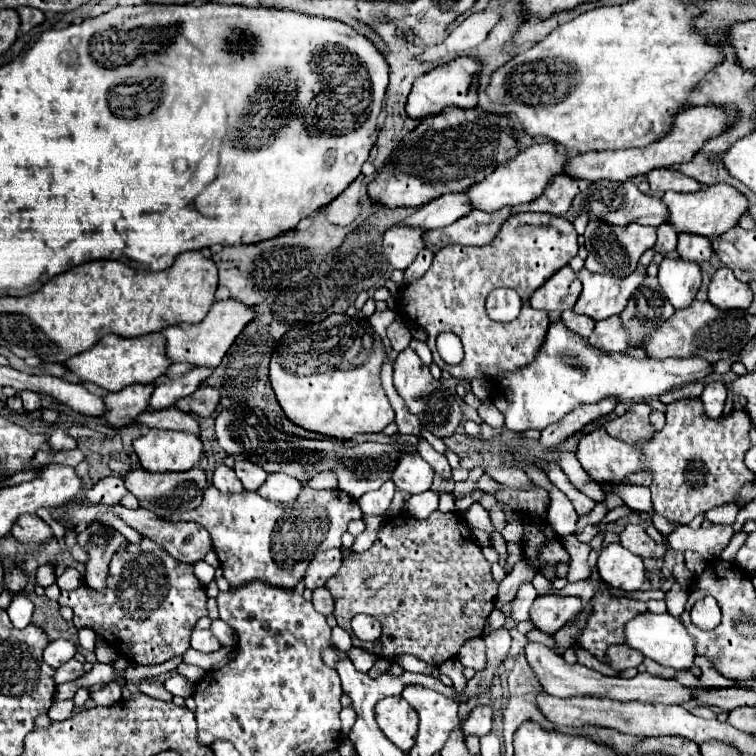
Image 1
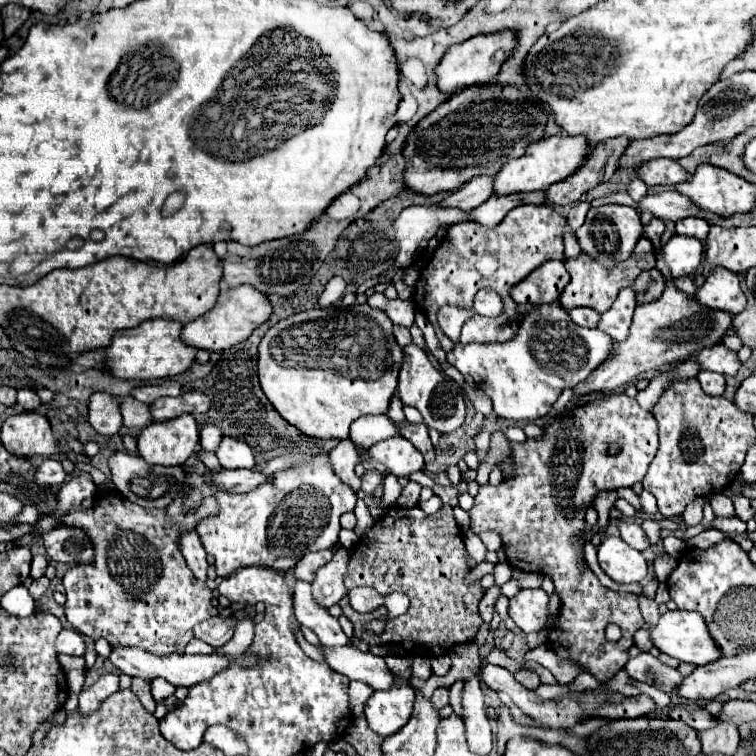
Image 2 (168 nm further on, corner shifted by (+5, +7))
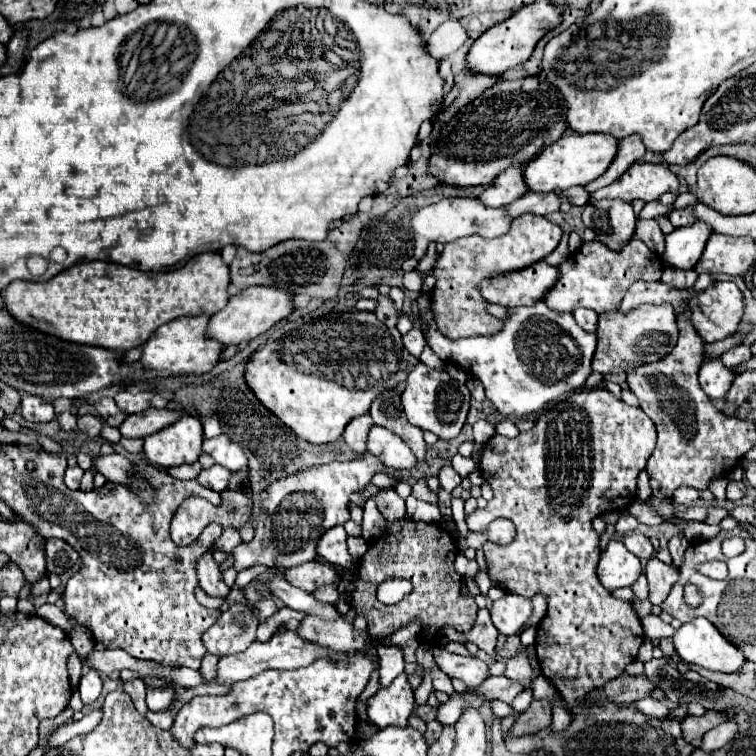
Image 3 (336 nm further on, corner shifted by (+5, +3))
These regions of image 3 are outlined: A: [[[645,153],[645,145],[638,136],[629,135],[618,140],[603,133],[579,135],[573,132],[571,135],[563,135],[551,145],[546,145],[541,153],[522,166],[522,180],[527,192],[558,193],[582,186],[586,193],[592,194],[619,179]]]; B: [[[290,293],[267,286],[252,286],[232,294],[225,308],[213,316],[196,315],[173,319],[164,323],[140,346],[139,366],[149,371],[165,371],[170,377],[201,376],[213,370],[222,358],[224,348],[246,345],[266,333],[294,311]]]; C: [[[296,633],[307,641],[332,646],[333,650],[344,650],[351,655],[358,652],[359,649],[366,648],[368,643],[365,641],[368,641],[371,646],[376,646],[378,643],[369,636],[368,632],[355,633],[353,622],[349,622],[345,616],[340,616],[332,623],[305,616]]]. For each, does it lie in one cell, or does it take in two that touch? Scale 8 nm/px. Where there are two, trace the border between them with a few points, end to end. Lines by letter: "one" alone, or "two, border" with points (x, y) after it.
A: two, border (618, 140), (616, 152), (606, 169), (582, 186)
B: two, border (210, 316), (205, 327), (205, 335), (217, 341), (223, 348)
C: one

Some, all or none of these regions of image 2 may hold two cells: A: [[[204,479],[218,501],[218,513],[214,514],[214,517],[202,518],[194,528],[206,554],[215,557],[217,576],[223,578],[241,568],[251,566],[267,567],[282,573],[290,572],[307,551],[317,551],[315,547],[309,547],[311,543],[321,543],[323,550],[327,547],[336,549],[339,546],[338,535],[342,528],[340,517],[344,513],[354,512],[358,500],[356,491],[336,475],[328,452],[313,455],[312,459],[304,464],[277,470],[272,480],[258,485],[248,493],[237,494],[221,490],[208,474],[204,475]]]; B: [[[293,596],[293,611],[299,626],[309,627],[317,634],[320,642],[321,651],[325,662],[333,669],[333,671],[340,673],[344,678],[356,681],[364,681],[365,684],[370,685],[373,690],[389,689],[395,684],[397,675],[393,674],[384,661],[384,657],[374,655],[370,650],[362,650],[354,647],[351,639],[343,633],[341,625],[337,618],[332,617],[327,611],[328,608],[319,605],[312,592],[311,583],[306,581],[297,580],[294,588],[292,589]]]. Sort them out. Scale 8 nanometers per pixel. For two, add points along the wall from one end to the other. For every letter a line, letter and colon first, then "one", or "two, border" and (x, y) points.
A: one
B: two, border (350, 643), (347, 642), (338, 647), (321, 646)

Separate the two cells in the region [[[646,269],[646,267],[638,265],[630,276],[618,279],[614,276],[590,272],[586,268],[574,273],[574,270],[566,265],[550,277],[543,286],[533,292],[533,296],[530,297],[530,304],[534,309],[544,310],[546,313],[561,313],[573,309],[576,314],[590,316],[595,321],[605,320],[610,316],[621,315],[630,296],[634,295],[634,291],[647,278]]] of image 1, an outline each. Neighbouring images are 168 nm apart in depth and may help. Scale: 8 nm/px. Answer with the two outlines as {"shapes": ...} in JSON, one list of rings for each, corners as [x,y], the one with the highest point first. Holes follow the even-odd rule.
{"shapes":[[[[570,266],[562,267],[543,286],[533,292],[530,304],[536,310],[564,312],[573,309],[582,293],[582,283]]],[[[638,265],[627,278],[614,278],[582,268],[576,273],[582,283],[582,293],[573,306],[573,312],[590,316],[595,321],[621,315],[630,296],[647,278],[646,267]]]]}

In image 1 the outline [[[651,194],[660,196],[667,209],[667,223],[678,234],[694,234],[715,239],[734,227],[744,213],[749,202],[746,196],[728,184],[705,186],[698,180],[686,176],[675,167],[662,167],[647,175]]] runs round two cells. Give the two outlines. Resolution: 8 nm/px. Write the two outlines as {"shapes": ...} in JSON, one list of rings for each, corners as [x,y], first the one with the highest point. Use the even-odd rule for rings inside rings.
{"shapes":[[[[662,167],[652,170],[647,175],[651,194],[656,196],[664,195],[665,192],[673,191],[679,193],[698,192],[703,184],[698,180],[686,176],[675,167]]],[[[728,184],[703,185],[701,190],[693,193],[669,191],[660,197],[666,205],[667,223],[673,230],[678,234],[694,234],[708,239],[718,238],[724,232],[737,227],[739,219],[747,213],[749,207],[746,196]]]]}

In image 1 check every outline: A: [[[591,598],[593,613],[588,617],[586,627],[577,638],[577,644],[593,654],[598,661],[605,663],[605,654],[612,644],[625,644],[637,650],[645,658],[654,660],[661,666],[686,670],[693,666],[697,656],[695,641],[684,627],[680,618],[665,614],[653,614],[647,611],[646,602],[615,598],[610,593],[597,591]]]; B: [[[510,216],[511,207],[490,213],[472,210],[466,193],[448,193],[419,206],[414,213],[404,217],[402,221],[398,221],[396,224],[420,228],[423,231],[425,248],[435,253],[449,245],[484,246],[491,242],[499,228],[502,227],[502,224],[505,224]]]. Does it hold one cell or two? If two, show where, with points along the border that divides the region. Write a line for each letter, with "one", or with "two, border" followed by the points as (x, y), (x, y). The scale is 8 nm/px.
A: two, border (646, 611), (641, 611), (634, 615), (622, 627), (625, 642)
B: two, border (472, 210), (447, 225), (423, 231)

